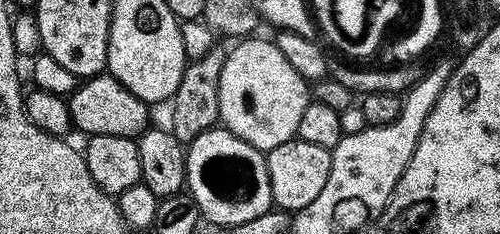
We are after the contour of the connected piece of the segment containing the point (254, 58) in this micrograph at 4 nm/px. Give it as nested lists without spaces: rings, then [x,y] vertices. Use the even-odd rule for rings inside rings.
[[[250,36],[229,47],[224,68],[220,72],[220,122],[225,129],[240,136],[258,150],[268,152],[280,144],[291,141],[298,133],[300,115],[308,101],[308,83],[288,64],[287,58],[272,40]]]

